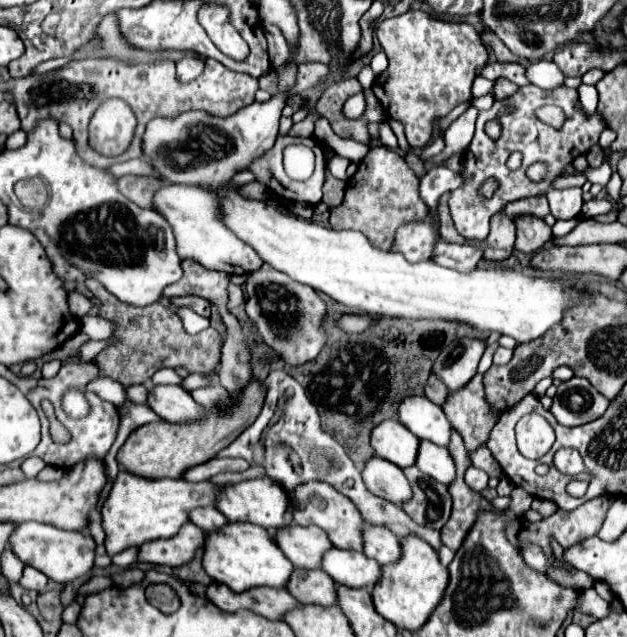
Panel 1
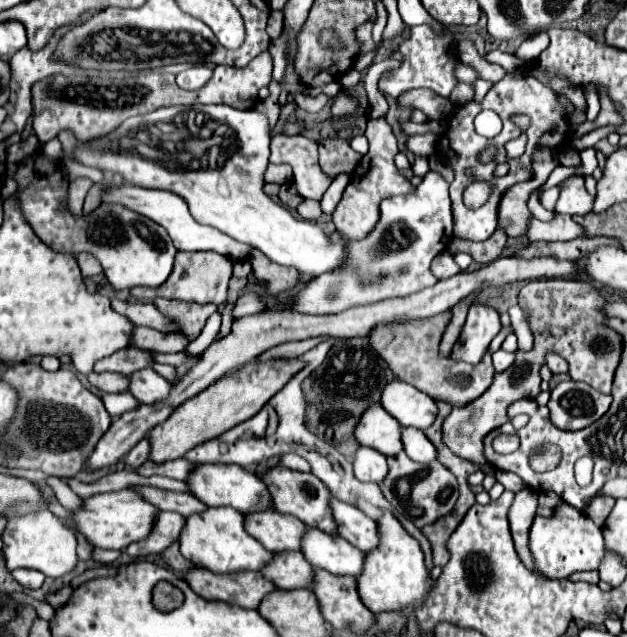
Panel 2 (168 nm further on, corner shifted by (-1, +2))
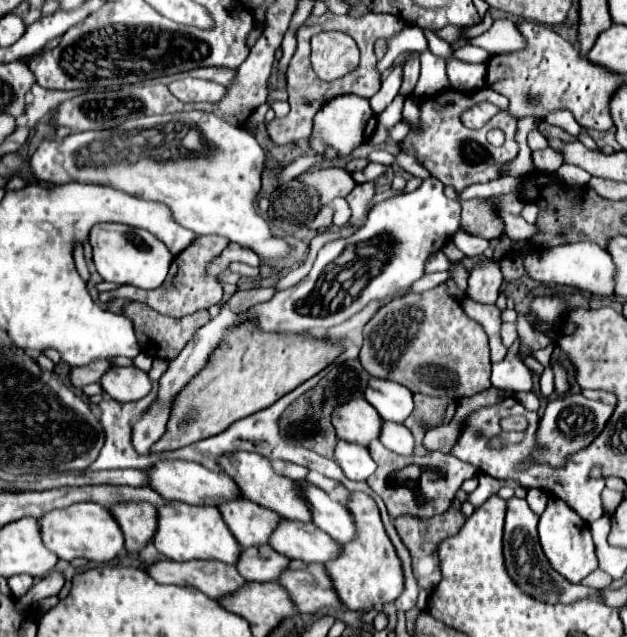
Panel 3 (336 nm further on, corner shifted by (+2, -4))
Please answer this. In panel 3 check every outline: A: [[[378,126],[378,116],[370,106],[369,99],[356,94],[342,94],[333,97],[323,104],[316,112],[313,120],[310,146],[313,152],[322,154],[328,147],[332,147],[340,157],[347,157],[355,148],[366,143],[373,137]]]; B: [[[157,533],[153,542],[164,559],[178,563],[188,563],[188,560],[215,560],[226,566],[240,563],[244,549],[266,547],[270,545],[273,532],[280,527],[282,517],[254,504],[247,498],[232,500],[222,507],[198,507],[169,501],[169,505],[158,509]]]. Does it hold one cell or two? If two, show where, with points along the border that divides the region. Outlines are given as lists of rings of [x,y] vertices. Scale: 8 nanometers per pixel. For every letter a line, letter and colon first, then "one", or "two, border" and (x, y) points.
A: one
B: two, border (220, 507), (220, 514), (224, 522), (243, 549)

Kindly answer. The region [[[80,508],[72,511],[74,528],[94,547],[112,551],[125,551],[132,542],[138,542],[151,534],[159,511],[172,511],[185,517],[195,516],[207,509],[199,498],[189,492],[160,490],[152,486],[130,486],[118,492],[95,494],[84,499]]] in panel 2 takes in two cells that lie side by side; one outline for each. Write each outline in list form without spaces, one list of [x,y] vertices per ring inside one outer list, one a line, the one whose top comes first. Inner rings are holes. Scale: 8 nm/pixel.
[[[130,486],[141,494],[141,498],[146,502],[152,503],[152,506],[159,511],[172,511],[185,517],[195,516],[196,513],[203,513],[207,509],[199,498],[195,498],[189,492],[173,492],[170,490],[160,490],[152,486]]]
[[[130,487],[118,492],[95,494],[84,499],[81,505],[80,508],[71,512],[70,520],[74,528],[92,546],[112,551],[125,551],[132,542],[148,537],[155,525],[156,514],[159,514],[158,508],[146,502],[141,498],[141,494],[131,490]]]

